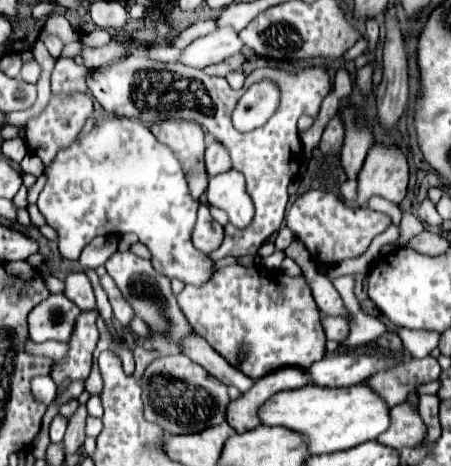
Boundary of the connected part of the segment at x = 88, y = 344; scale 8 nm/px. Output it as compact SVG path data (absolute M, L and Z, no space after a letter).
M85 312L79 316L77 326L73 330L71 342L69 342L69 354L61 360L53 364L51 370L51 378L55 380L55 384L61 384L65 378L81 380L87 378L91 372L91 352L97 346L99 340L99 332L95 326L99 312Z

